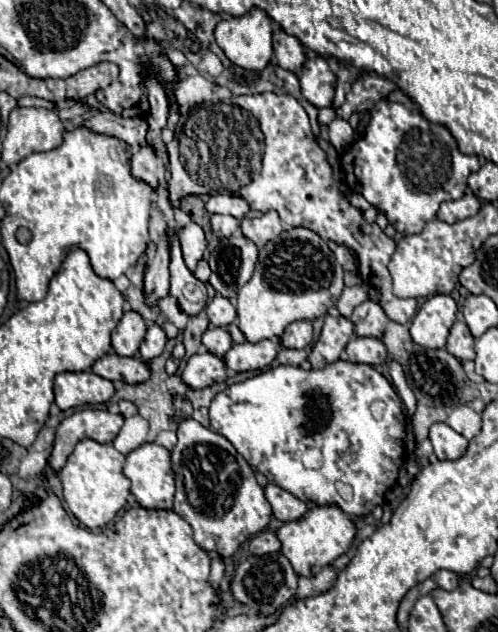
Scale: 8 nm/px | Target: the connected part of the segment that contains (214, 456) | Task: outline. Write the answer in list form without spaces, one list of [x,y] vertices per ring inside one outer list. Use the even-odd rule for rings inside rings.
[[[184,419],[178,427],[178,443],[172,449],[172,469],[176,479],[176,495],[174,495],[174,511],[188,521],[188,525],[194,531],[194,541],[206,549],[206,551],[218,551],[222,557],[230,557],[238,551],[238,547],[254,537],[256,533],[264,531],[270,523],[272,509],[270,503],[264,497],[264,489],[258,485],[252,467],[246,463],[246,459],[232,447],[232,443],[202,427],[194,419]]]

